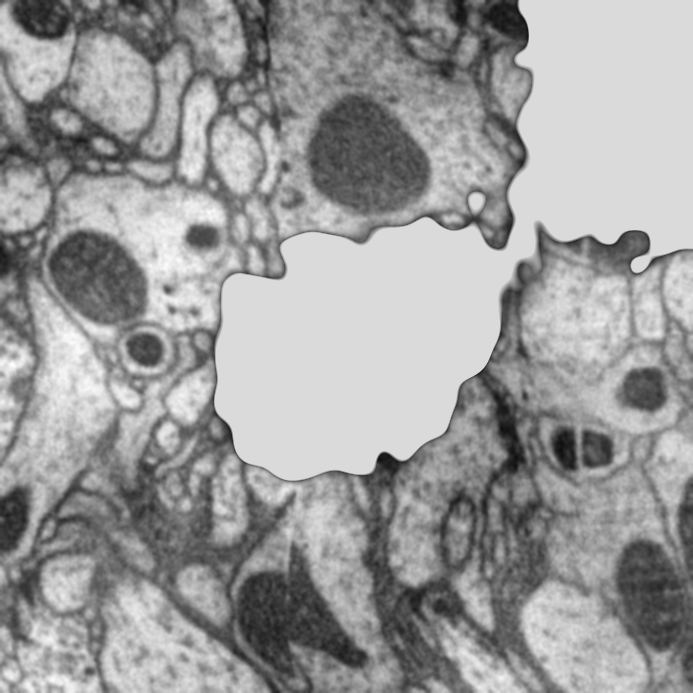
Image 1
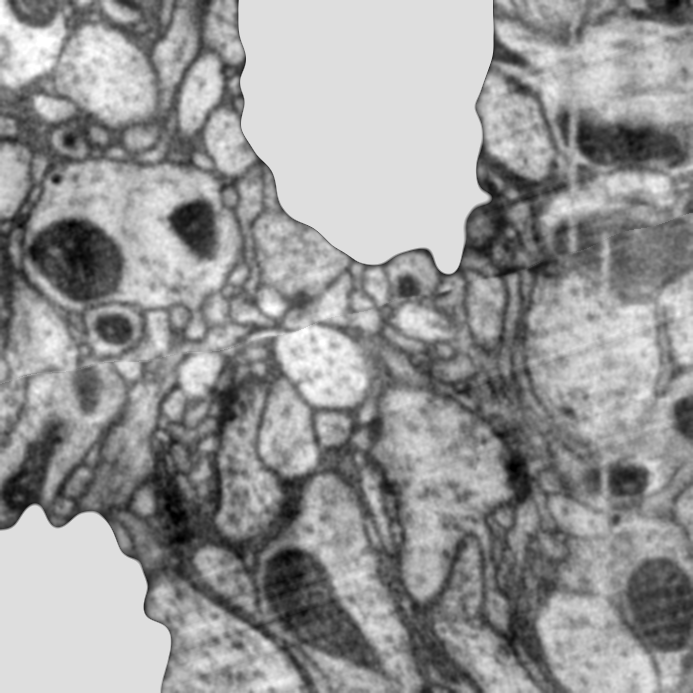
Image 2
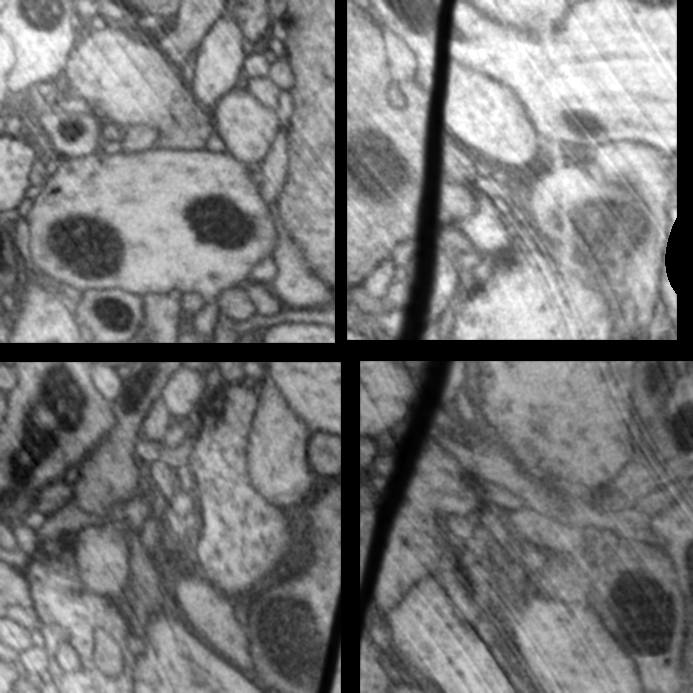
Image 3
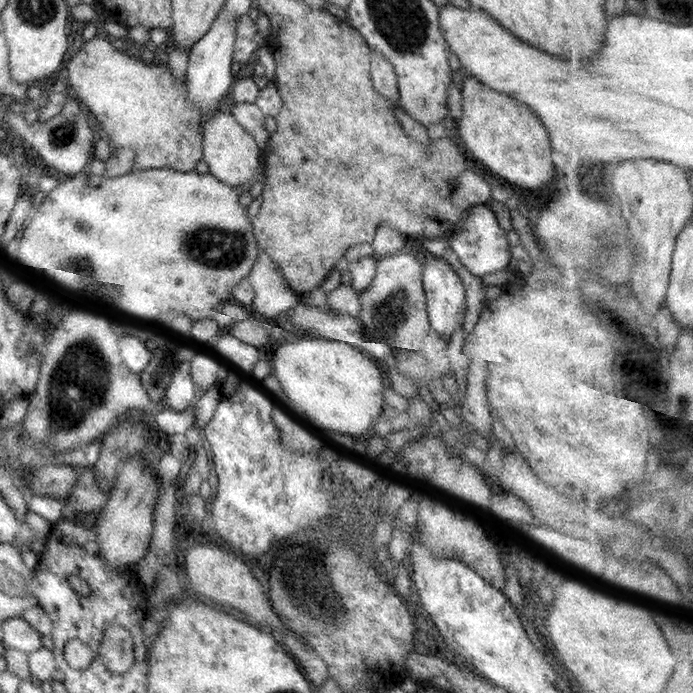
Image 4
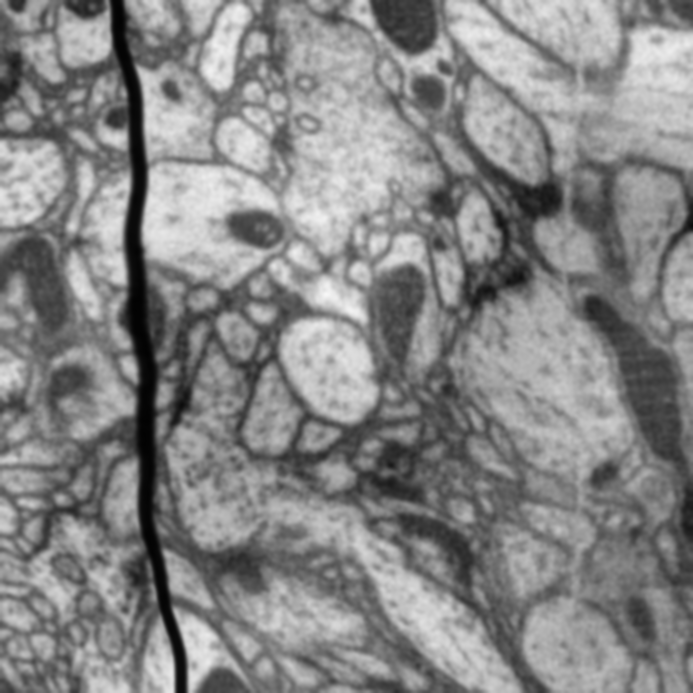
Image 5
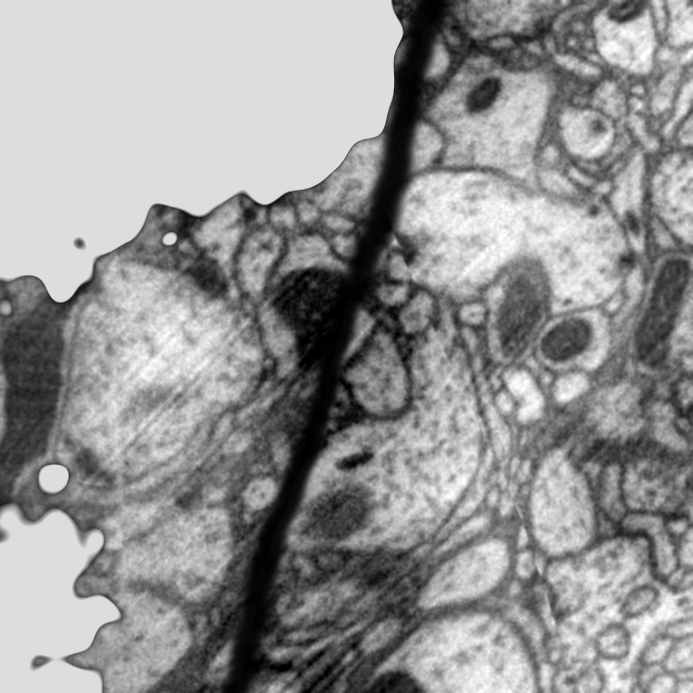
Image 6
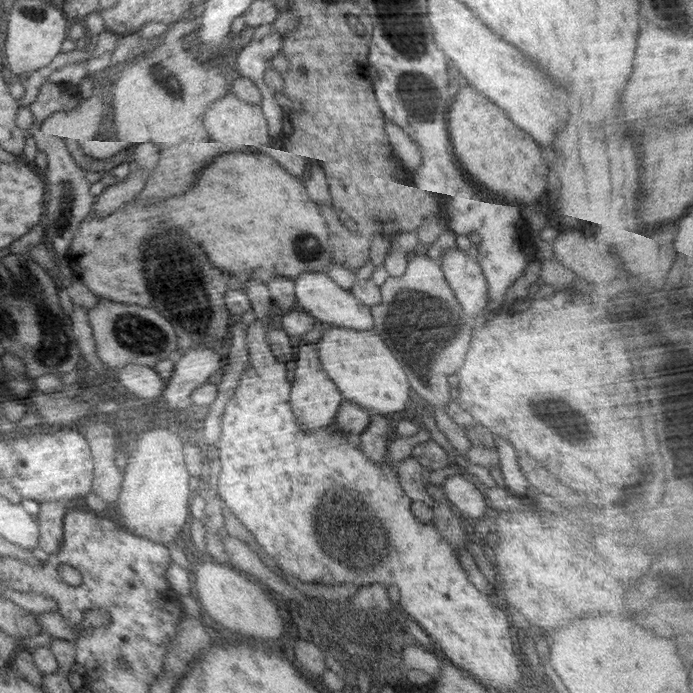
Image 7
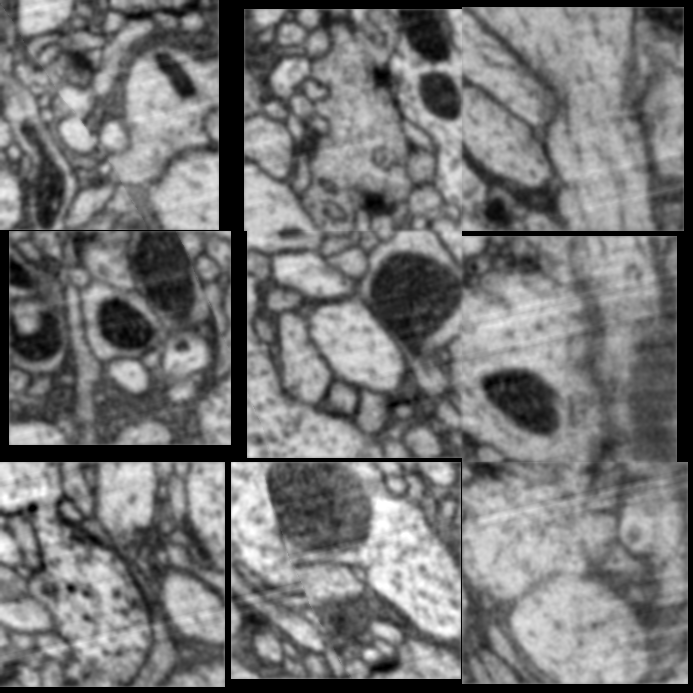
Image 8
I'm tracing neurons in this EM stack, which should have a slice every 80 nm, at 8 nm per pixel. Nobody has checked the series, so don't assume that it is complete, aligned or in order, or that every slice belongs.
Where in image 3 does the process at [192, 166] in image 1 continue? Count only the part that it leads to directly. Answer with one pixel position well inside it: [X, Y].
[219, 61]

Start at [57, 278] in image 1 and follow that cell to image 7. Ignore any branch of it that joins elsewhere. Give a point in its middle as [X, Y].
[255, 218]

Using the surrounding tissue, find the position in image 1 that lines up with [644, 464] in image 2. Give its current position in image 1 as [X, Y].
[612, 431]

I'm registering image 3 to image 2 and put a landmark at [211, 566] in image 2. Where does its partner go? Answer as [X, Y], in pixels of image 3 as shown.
[201, 602]

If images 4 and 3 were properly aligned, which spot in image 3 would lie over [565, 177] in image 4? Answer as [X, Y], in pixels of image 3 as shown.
[550, 156]

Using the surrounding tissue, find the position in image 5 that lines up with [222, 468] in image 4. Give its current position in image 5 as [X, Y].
[175, 480]

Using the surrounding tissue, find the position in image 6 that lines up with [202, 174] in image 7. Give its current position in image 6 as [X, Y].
[492, 186]

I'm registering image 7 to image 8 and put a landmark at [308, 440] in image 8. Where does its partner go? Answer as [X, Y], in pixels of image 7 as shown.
[322, 457]

